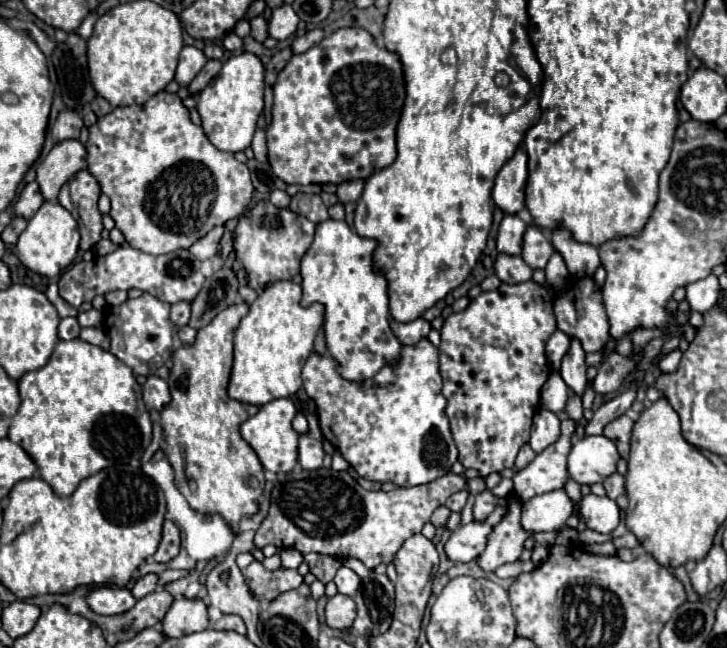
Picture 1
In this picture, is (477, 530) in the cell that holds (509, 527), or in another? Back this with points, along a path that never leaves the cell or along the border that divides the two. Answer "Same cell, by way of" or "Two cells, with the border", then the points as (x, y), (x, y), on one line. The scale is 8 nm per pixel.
Two cells, with the border (476, 560), (485, 550), (492, 530), (503, 520), (507, 510)

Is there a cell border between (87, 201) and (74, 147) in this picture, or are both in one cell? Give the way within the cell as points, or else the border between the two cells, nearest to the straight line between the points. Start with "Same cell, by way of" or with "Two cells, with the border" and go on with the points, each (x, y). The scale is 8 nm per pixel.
Two cells, with the border (58, 202), (58, 196), (62, 186), (65, 183), (67, 183), (69, 179), (72, 179), (79, 171), (86, 170)

